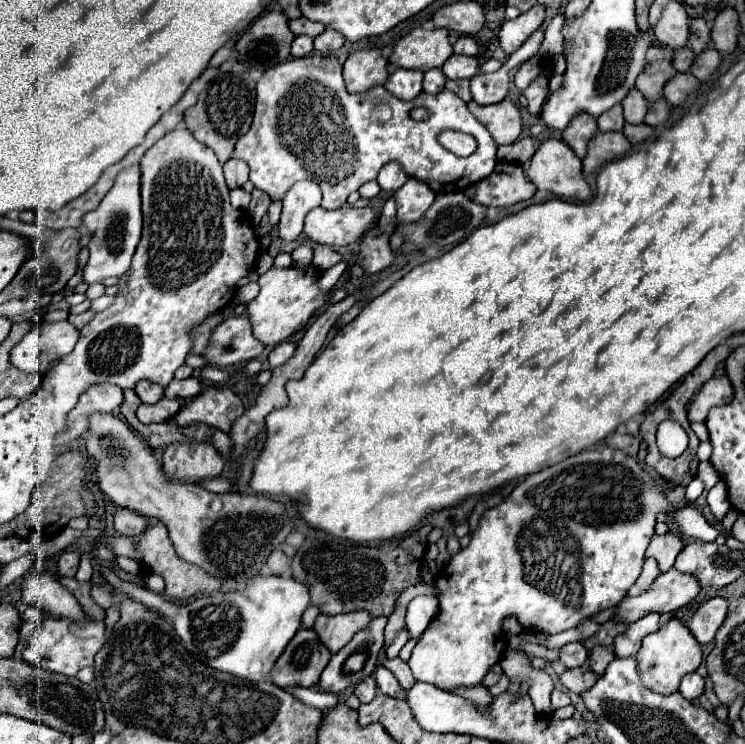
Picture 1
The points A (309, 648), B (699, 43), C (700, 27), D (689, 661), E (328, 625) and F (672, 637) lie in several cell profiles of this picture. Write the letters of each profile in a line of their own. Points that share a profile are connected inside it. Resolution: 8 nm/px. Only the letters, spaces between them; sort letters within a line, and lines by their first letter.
A
B C
D F
E

